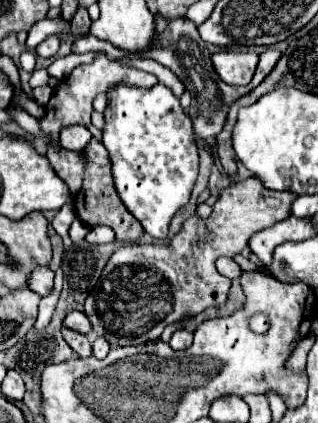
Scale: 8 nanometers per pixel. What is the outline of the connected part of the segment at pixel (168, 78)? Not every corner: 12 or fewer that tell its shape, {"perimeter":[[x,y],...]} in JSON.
{"perimeter":[[120,59],[124,65],[138,67],[156,75],[176,97],[184,93],[172,71],[152,59]]}

